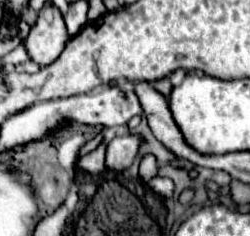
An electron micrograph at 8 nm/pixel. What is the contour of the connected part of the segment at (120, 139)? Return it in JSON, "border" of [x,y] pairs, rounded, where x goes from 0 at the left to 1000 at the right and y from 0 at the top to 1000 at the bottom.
{"border":[[[504,568],[448,585],[424,627],[424,703],[464,729],[520,712],[536,669],[552,661],[552,627],[568,602],[576,585],[560,568]]]}

